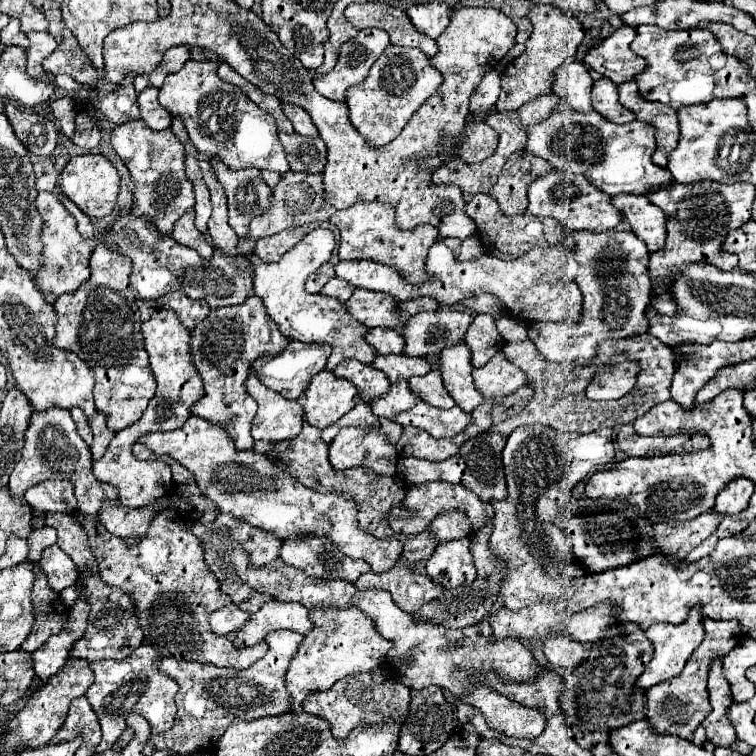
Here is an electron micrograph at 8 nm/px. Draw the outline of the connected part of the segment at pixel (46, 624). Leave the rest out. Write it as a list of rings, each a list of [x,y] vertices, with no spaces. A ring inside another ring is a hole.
[[[37,571],[37,579],[33,585],[33,605],[35,605],[35,625],[31,635],[21,645],[21,649],[25,651],[37,651],[41,645],[47,643],[51,635],[67,627],[71,613],[71,609],[63,605],[59,594],[47,585],[47,575],[43,571]]]

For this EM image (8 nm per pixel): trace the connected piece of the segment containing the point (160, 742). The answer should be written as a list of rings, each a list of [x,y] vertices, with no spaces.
[[[277,631],[265,637],[269,651],[263,659],[247,669],[223,669],[207,663],[177,661],[175,657],[163,657],[159,667],[165,675],[179,683],[179,693],[175,695],[177,717],[169,733],[151,737],[145,751],[173,751],[173,753],[193,753],[197,749],[213,749],[219,737],[235,719],[253,721],[259,717],[281,715],[291,711],[291,699],[285,689],[285,667],[289,667],[293,655],[303,637],[293,631]]]

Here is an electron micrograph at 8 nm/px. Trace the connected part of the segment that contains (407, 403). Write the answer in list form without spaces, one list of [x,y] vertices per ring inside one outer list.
[[[401,381],[401,383],[391,385],[391,391],[389,391],[389,395],[385,395],[385,399],[377,399],[377,403],[371,403],[371,409],[373,409],[373,415],[393,421],[393,417],[397,413],[409,411],[419,401],[421,401],[421,397],[411,391],[409,383]]]

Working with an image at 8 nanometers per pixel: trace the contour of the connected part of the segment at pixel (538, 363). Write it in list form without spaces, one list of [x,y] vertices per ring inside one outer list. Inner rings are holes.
[[[651,333],[611,341],[609,345],[611,345],[611,351],[605,351],[605,349],[601,351],[599,365],[595,363],[593,367],[567,367],[567,365],[561,365],[561,363],[547,361],[537,349],[533,349],[535,347],[533,341],[507,343],[503,347],[505,357],[527,375],[527,379],[531,381],[529,387],[535,389],[535,397],[531,399],[531,403],[521,413],[505,419],[499,425],[491,425],[489,431],[501,433],[503,437],[509,437],[511,431],[521,427],[521,425],[539,423],[539,425],[547,425],[555,431],[561,431],[561,433],[593,433],[593,431],[613,429],[615,425],[621,427],[625,423],[633,423],[637,417],[647,413],[653,405],[671,399],[669,387],[671,387],[675,365],[673,365],[673,351],[667,345],[663,345]],[[621,353],[629,359],[635,359],[635,363],[639,365],[637,383],[635,383],[633,391],[623,395],[621,399],[615,399],[615,401],[591,401],[591,399],[587,399],[585,397],[587,385],[593,381],[593,377],[599,371],[603,371],[607,367],[605,361],[611,361],[611,357],[621,355]]]

